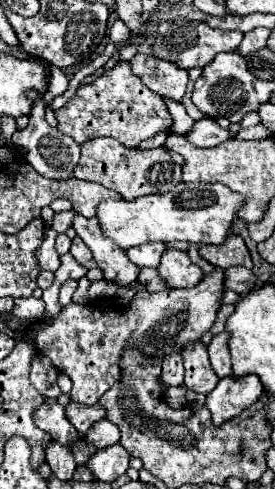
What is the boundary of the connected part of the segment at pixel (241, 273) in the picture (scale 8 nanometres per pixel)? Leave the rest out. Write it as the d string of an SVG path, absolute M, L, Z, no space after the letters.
M242 266L226 268L224 276L226 276L224 278L224 288L232 290L232 292L238 292L238 294L248 294L254 288L254 282L256 282L256 276Z

